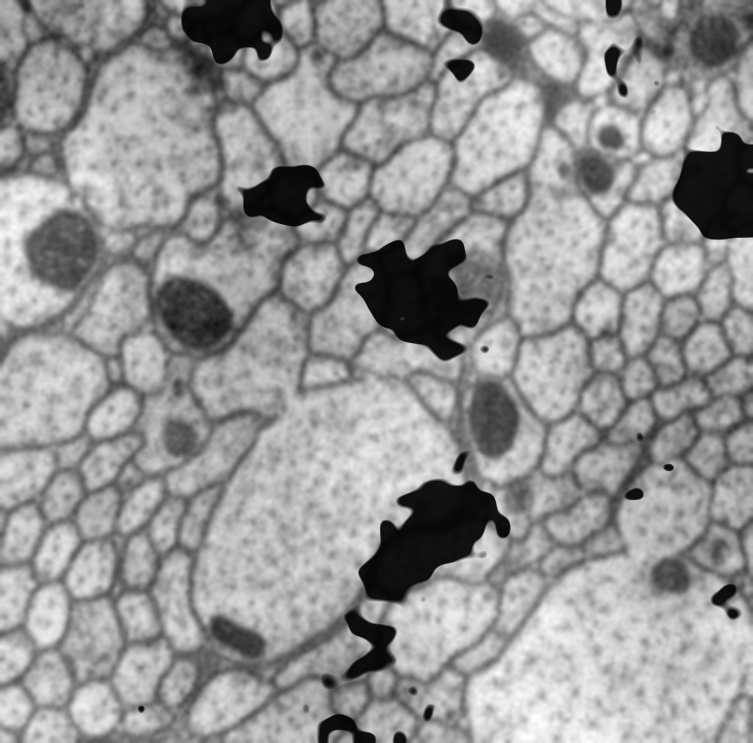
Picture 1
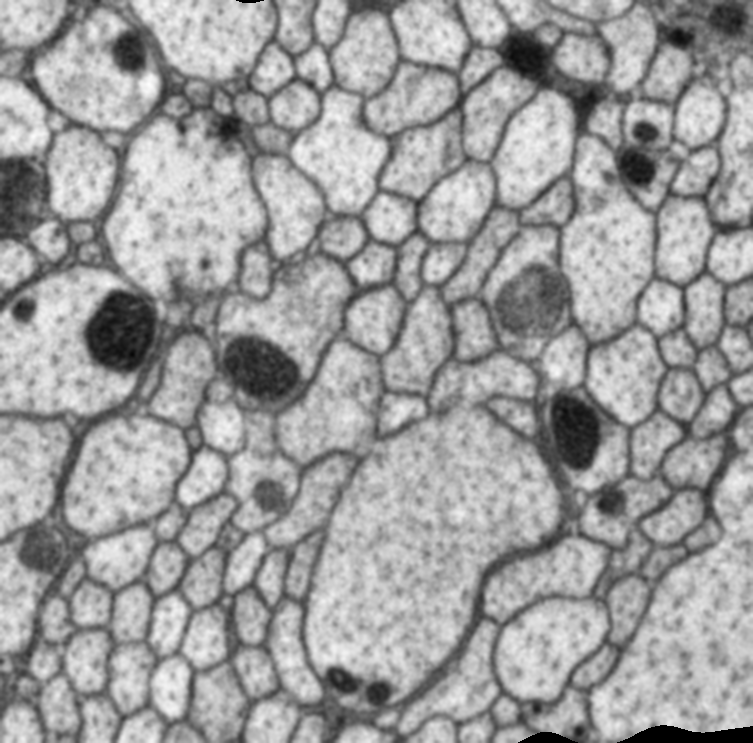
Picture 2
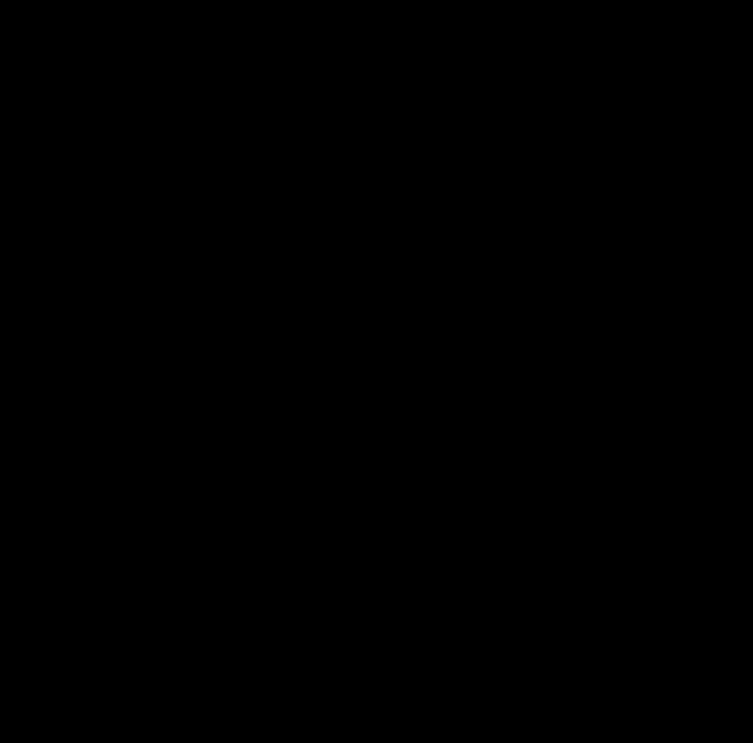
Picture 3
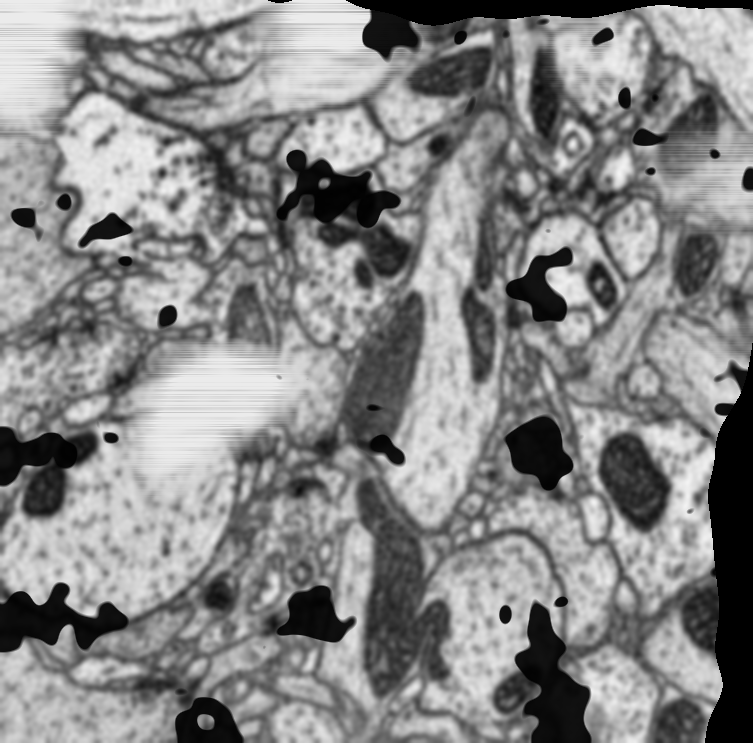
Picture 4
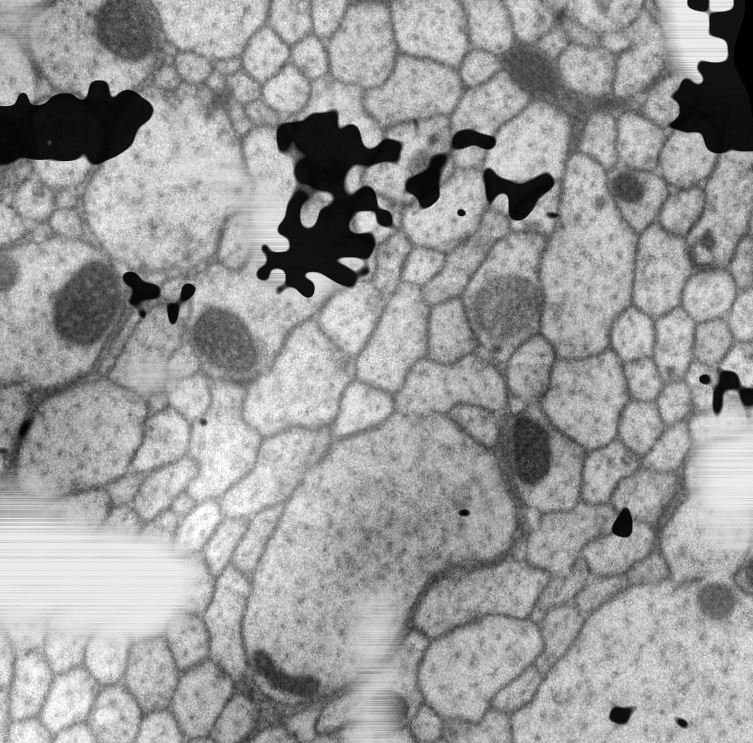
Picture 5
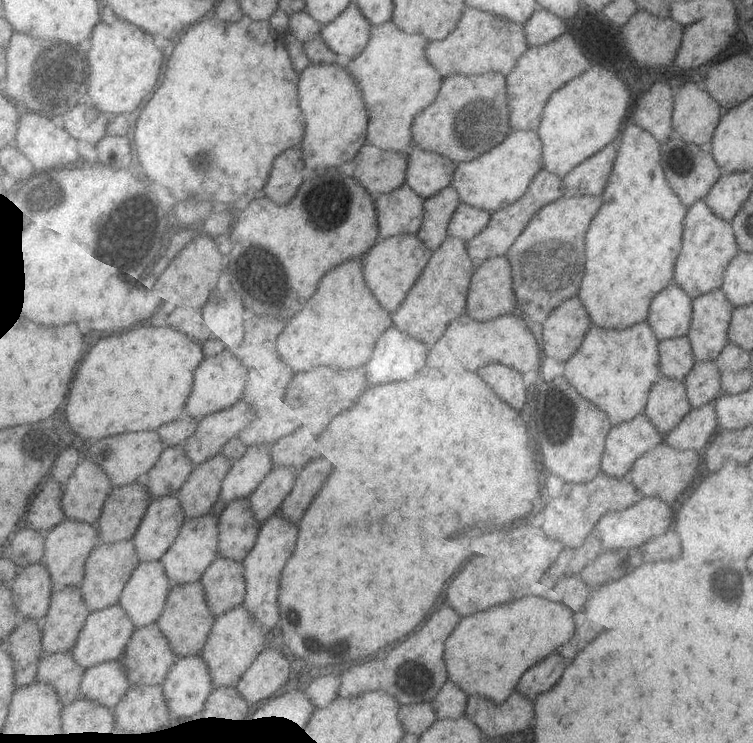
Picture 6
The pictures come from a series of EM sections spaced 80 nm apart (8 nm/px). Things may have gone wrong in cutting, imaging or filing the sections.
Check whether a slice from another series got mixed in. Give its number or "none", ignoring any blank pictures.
4

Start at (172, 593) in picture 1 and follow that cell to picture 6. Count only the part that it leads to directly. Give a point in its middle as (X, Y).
(264, 568)

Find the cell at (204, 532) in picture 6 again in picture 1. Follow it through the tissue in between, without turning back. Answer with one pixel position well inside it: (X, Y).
(93, 574)

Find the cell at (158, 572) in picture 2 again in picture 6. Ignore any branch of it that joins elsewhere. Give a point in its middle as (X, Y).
(167, 479)

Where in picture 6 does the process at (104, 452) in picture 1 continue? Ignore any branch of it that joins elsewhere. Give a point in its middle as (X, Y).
(215, 432)

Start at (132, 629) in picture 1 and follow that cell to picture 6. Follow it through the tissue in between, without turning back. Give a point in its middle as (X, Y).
(226, 581)

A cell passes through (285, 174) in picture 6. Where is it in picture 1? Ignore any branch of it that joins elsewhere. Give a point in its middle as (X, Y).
(205, 216)

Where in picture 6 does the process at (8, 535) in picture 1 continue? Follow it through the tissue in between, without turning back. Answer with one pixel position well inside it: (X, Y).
(127, 507)

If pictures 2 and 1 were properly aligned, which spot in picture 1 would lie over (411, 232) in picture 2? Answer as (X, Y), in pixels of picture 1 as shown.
(367, 197)

